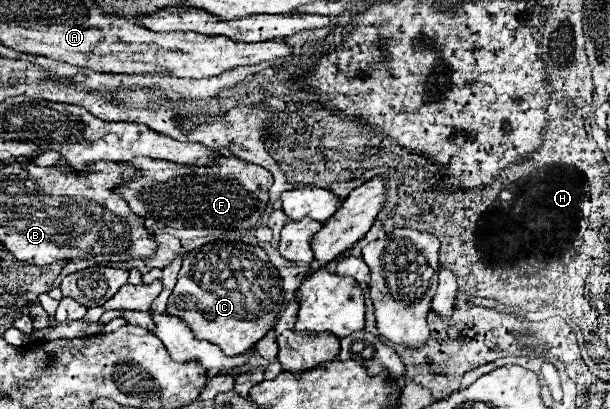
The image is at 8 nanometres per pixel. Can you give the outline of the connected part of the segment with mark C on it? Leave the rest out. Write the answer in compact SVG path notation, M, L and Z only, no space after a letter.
M209 242L197 250L185 254L177 284L169 296L167 312L179 316L193 330L197 340L207 340L221 348L225 356L237 356L255 346L277 322L285 304L285 292L281 286L279 270L269 262L263 248L245 242Z

